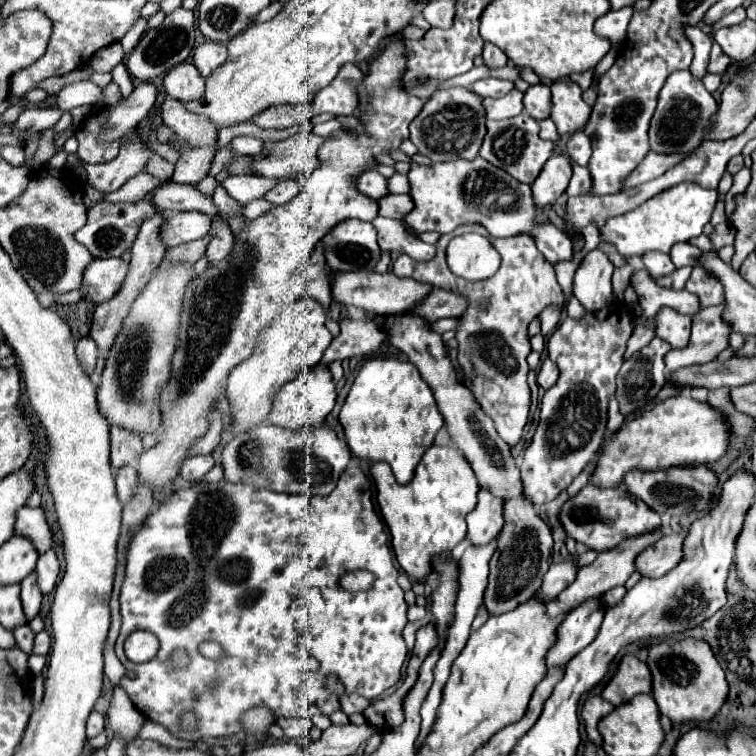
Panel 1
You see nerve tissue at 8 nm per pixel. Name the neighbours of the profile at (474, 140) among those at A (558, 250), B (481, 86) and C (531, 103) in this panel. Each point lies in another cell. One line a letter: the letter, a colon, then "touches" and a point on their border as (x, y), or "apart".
A: touches (455, 158)
B: touches (476, 93)
C: apart

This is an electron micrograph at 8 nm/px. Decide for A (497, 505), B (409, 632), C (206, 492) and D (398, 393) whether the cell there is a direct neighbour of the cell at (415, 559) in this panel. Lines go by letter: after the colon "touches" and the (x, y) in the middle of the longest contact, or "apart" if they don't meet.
A: touches (469, 512)
B: apart
C: touches (396, 561)
D: touches (392, 471)

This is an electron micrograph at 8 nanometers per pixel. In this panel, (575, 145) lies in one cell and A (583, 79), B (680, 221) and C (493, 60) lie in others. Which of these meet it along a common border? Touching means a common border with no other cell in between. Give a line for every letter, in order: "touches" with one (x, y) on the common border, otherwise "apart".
A: apart
B: apart
C: apart

